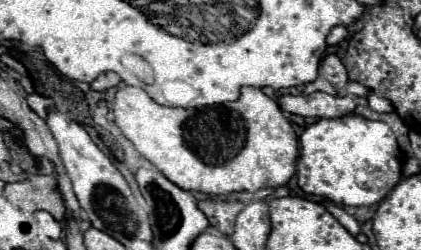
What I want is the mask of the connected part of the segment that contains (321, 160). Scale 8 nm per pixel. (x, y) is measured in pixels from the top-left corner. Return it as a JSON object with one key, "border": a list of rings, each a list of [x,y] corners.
{"border":[[[358,115],[322,117],[300,135],[298,183],[306,193],[332,199],[342,205],[374,205],[400,181],[402,155],[392,127]]]}

